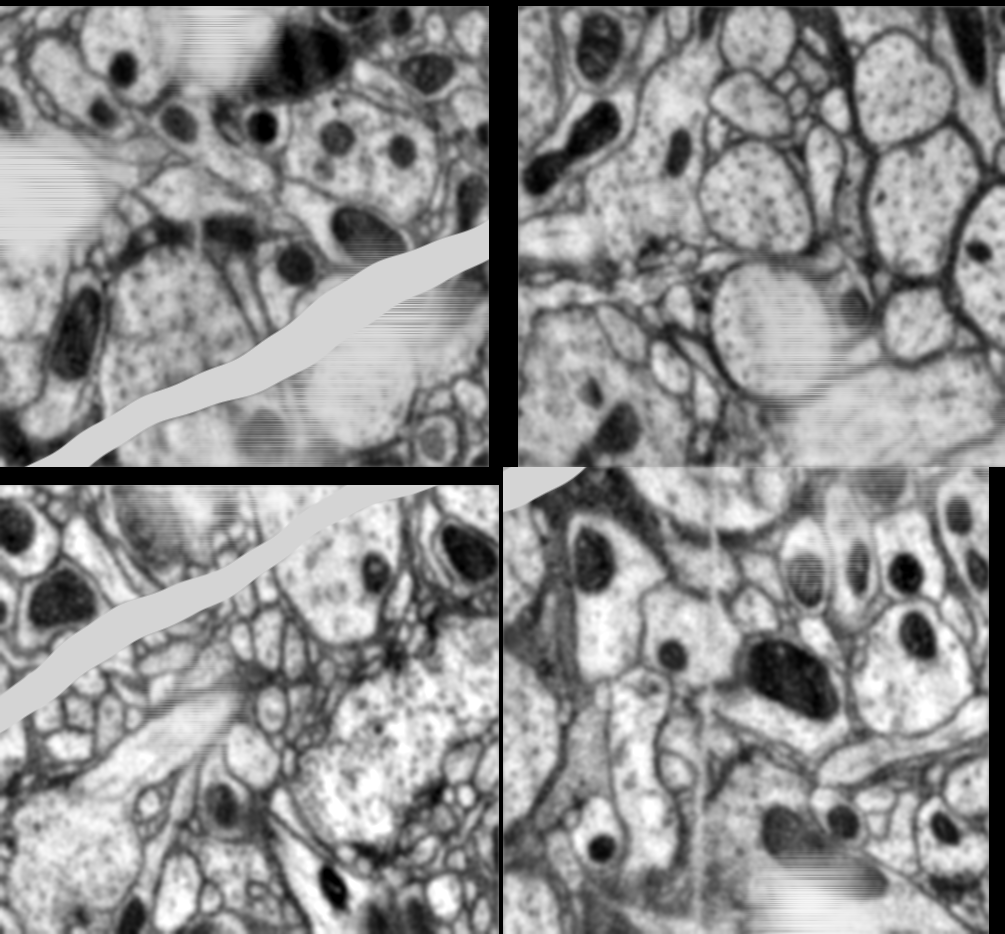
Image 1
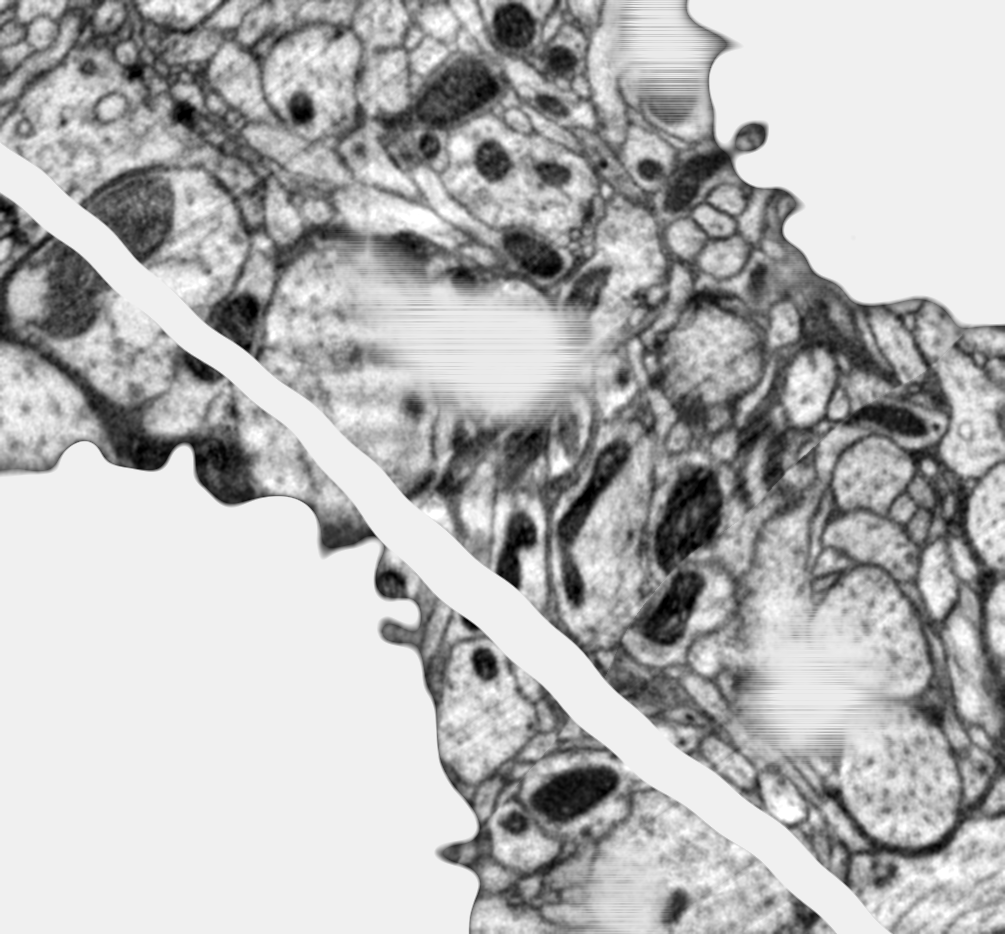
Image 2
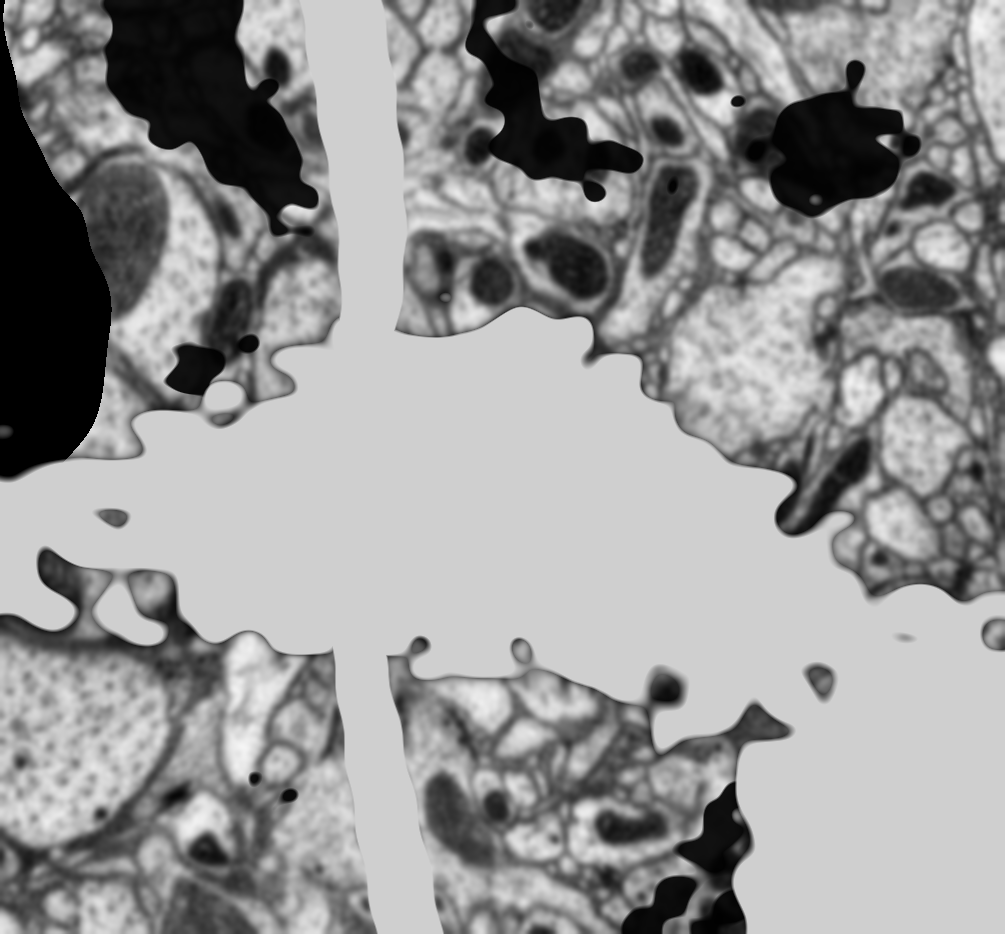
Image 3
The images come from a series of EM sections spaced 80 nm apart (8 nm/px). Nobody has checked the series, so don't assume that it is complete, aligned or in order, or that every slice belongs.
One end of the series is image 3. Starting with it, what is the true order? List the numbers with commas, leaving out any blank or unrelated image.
3, 1, 2

